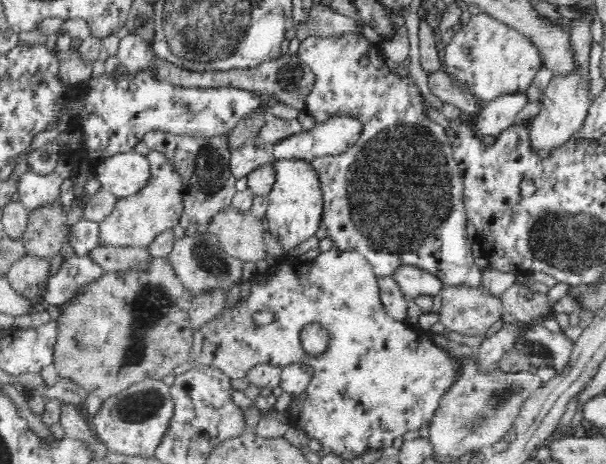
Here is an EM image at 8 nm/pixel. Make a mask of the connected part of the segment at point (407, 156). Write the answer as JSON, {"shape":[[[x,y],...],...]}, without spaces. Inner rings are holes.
{"shape":[[[315,28],[310,29],[310,35],[300,42],[297,55],[306,62],[314,72],[315,81],[312,89],[307,93],[304,109],[310,113],[316,124],[322,124],[325,121],[336,117],[352,117],[363,125],[362,139],[358,140],[354,147],[347,149],[344,153],[338,153],[337,156],[322,156],[311,161],[312,169],[316,172],[319,184],[324,196],[324,223],[328,237],[334,241],[336,248],[342,251],[358,252],[365,257],[370,264],[375,275],[378,277],[392,276],[396,270],[404,264],[416,265],[424,268],[436,277],[440,277],[444,285],[447,286],[465,286],[468,288],[478,288],[480,285],[480,271],[474,258],[472,258],[471,244],[466,238],[465,207],[463,204],[463,179],[459,172],[457,161],[454,159],[454,147],[450,143],[446,130],[442,125],[430,119],[430,102],[422,95],[418,83],[414,77],[406,75],[405,72],[392,70],[386,64],[382,57],[379,44],[370,43],[366,33],[360,28],[348,28],[340,33],[322,34],[314,32]]]}

